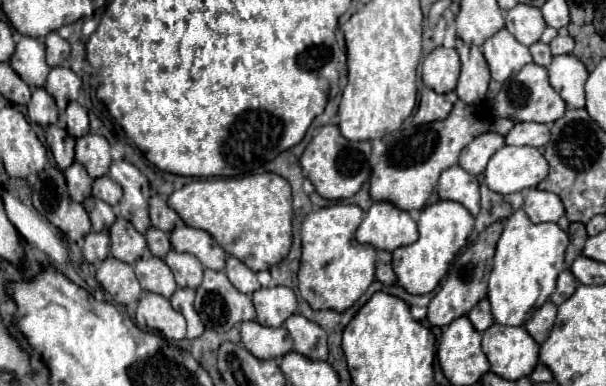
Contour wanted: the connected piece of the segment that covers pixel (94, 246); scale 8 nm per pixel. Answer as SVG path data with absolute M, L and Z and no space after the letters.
M90 232L90 234L86 234L84 246L82 246L82 254L92 264L102 262L104 258L108 258L108 254L110 254L108 232Z

